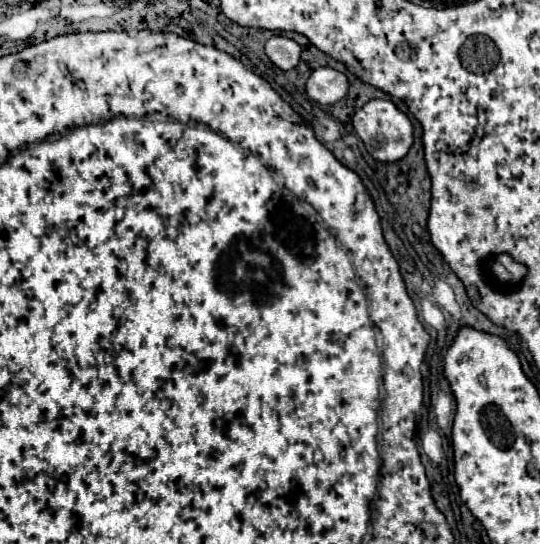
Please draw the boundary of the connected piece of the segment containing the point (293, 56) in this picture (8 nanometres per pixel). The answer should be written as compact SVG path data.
M272 36L266 42L266 54L268 58L280 68L280 70L292 70L300 62L302 48L284 36Z

